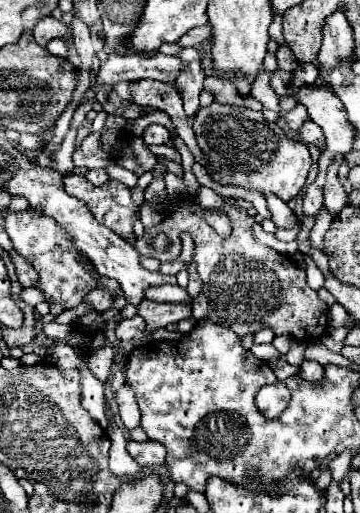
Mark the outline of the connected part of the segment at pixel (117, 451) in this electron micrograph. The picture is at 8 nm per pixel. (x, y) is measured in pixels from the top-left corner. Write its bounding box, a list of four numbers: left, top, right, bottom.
[107,411,142,477]

